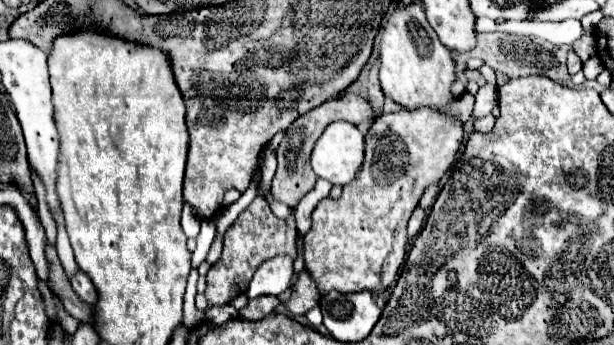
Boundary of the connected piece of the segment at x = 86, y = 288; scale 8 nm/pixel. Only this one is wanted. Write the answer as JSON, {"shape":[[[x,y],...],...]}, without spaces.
{"shape":[[[77,270],[73,276],[71,276],[71,288],[75,290],[75,294],[79,296],[79,300],[87,302],[87,304],[93,304],[97,300],[97,292],[95,292],[95,286],[93,282],[89,280],[89,276],[81,270]]]}

